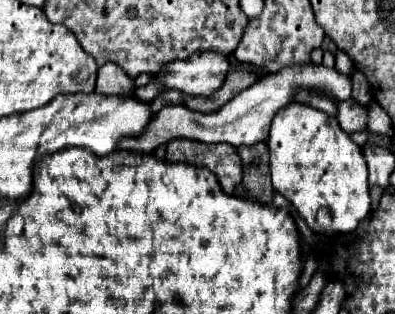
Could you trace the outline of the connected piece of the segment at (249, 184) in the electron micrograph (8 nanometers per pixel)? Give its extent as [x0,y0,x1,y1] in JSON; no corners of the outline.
[236,142,272,204]

